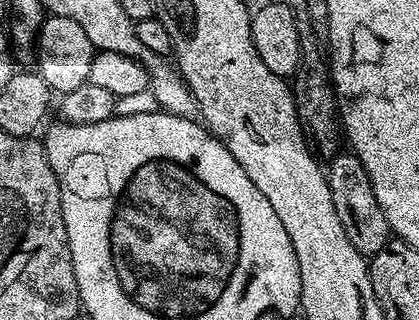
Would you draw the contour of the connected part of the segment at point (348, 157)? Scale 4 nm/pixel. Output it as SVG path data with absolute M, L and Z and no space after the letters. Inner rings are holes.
M342 150L328 161L327 175L331 202L335 202L335 214L339 214L339 222L343 222L343 230L351 246L355 246L355 250L366 258L379 254L379 250L389 244L391 233L383 206L379 206L379 198L375 198L375 190L363 162L352 151Z

